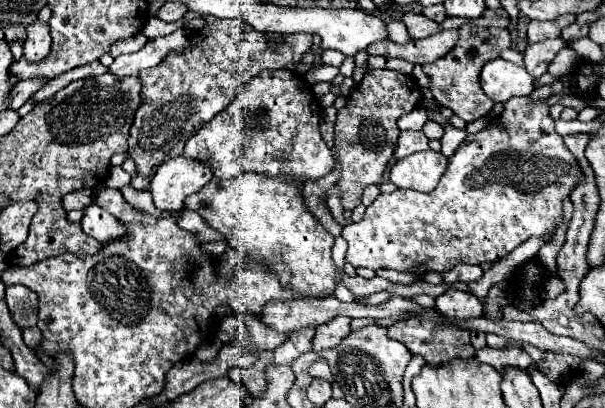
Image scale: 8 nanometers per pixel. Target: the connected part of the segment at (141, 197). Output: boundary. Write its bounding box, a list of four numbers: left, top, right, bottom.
[121,183,165,217]

